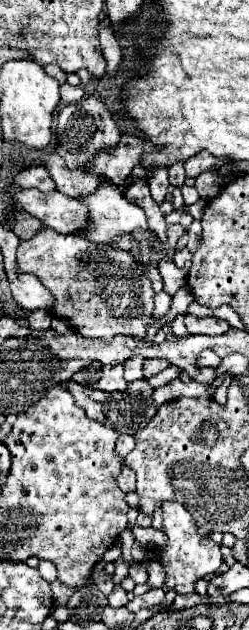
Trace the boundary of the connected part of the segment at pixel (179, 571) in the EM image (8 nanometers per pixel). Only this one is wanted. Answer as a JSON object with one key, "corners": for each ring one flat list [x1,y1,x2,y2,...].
{"corners":[[164,503,164,523,162,531,168,535,168,545,160,553,160,561,166,571,166,585,170,589,176,589,178,593,192,593,194,583,208,575,216,573,218,567,222,565,222,555,220,555,220,545,214,543,210,537,202,537,196,529,196,523,192,515,184,509,180,503]]}

